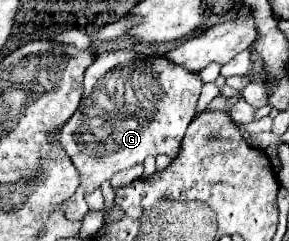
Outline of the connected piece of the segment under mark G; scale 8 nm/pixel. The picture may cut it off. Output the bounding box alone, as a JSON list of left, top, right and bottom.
[57,50,203,222]

